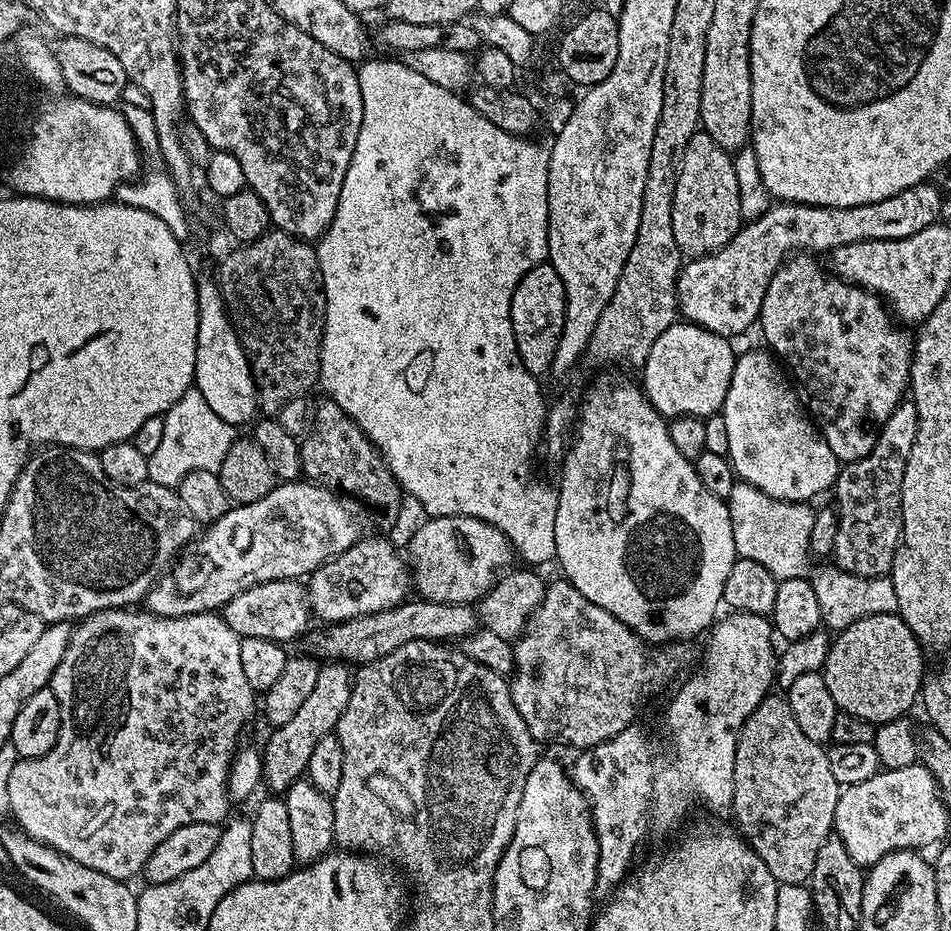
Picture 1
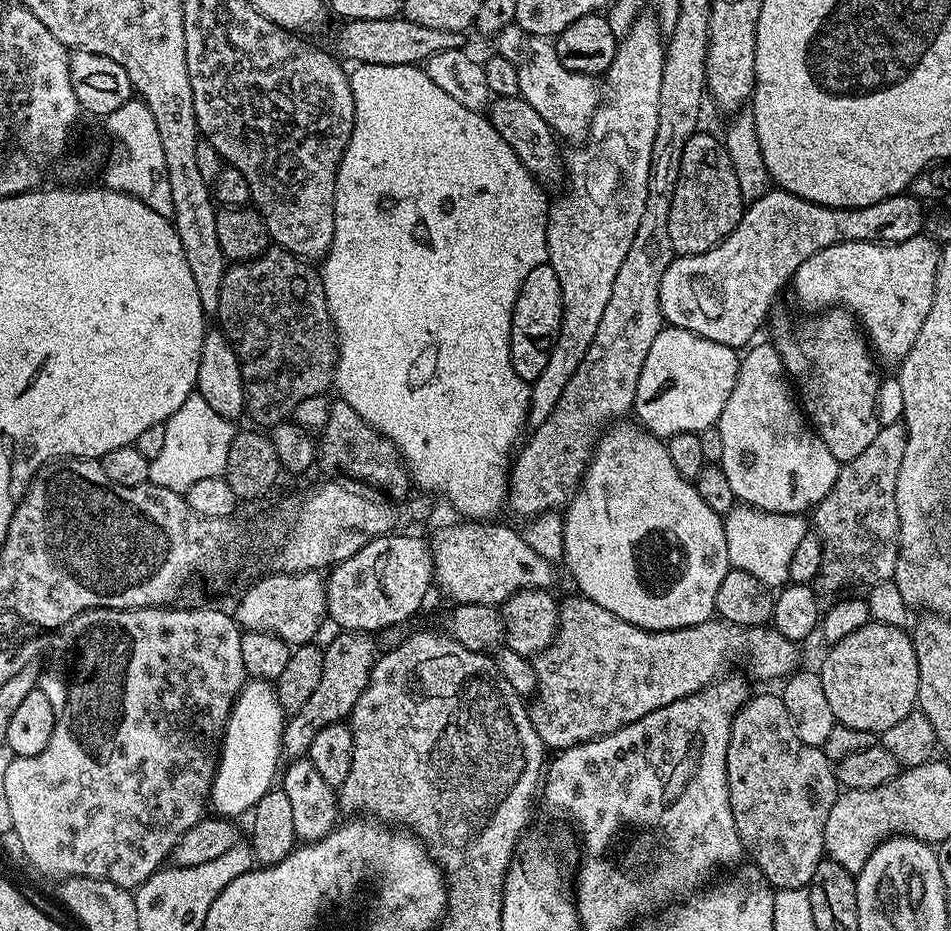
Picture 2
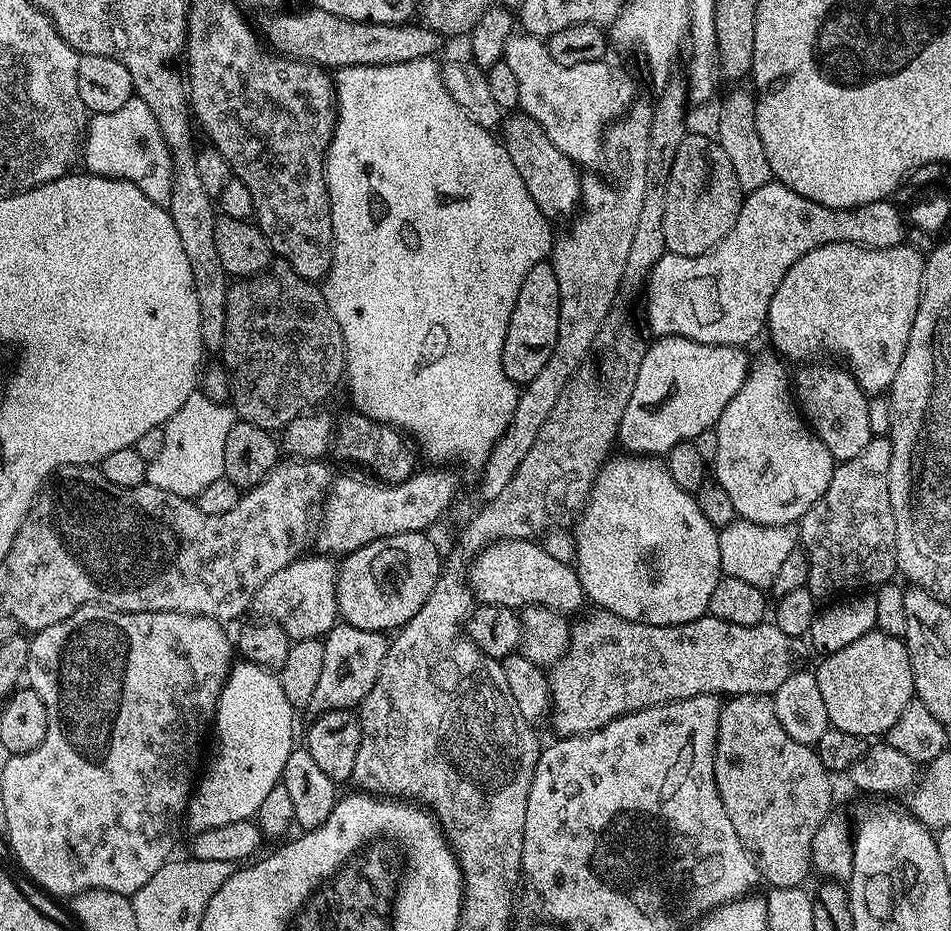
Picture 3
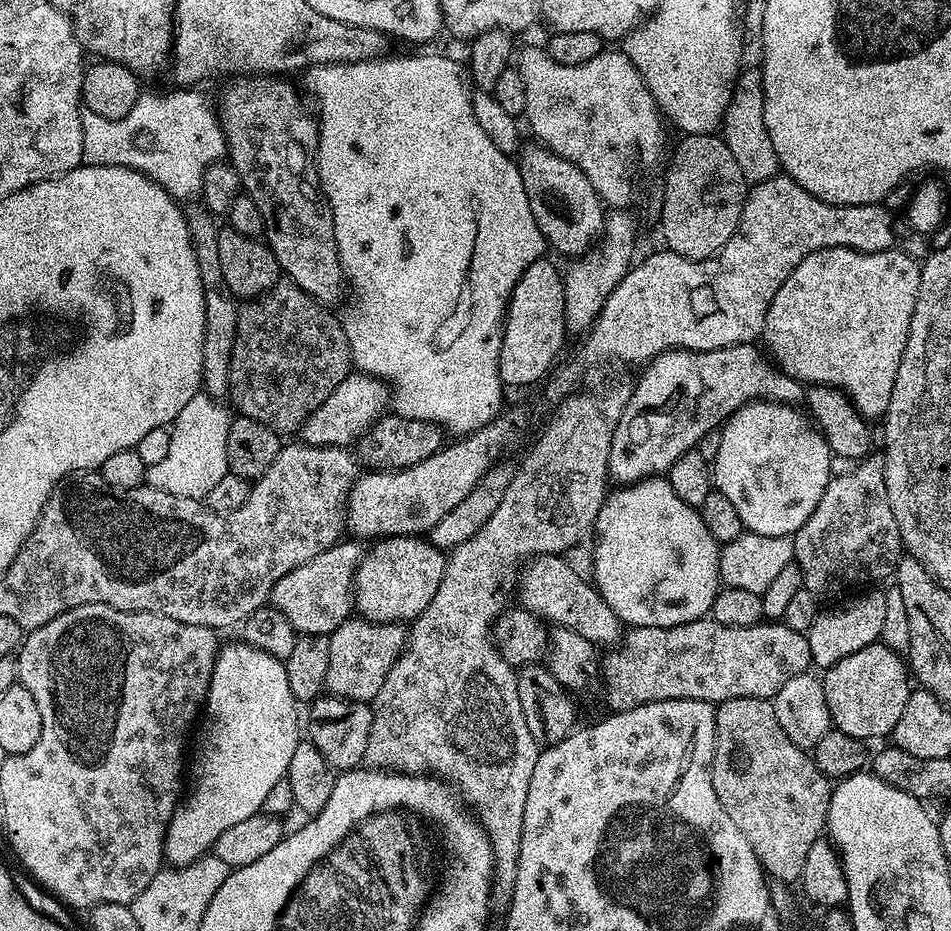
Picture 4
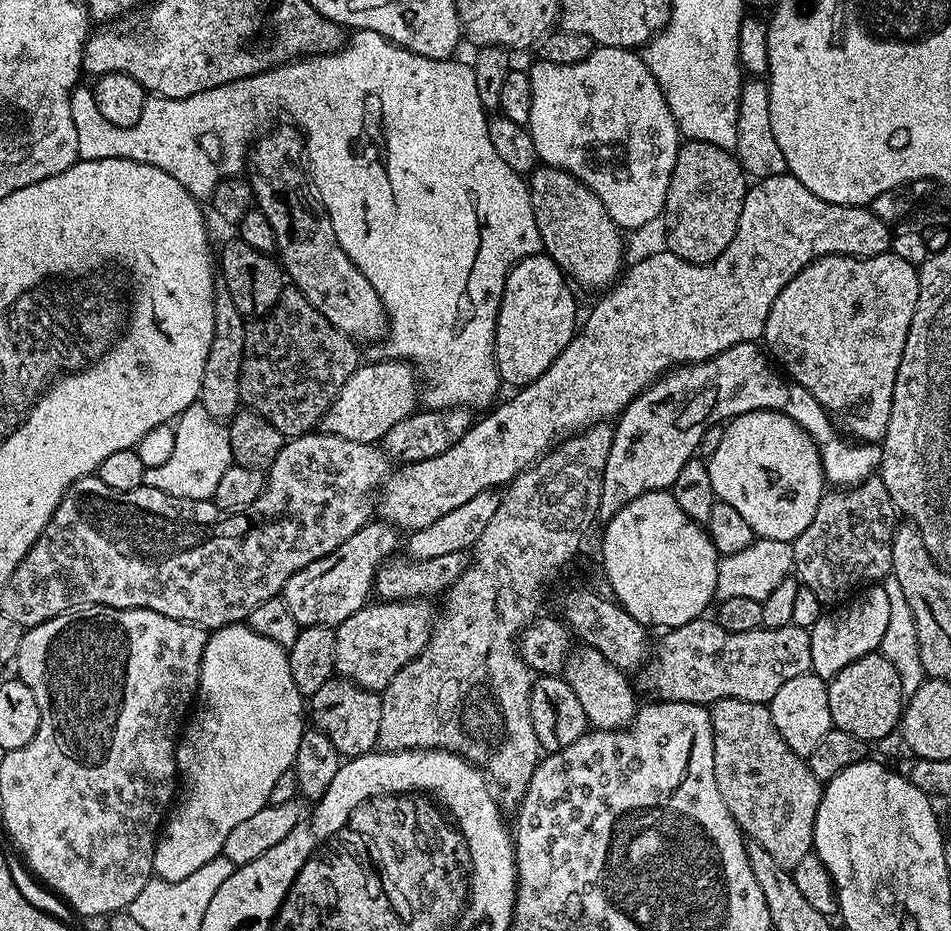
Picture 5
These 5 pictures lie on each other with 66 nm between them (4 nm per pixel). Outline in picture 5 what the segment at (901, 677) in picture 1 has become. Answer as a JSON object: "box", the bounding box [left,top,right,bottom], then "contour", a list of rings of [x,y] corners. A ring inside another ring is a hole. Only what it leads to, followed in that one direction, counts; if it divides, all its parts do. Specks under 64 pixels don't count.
{"box":[827,651,906,742],"contour":[[[879,651],[858,658],[858,662],[850,662],[846,670],[838,670],[835,678],[827,681],[827,686],[833,728],[841,728],[846,734],[869,742],[897,731],[904,714],[906,695],[897,670]]]}

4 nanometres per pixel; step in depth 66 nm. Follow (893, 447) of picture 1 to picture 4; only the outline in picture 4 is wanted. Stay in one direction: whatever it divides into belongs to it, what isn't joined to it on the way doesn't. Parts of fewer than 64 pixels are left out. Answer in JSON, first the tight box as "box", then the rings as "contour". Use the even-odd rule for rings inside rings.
{"box":[792,454,902,598],"contour":[[[869,454],[863,460],[853,463],[849,472],[833,475],[828,481],[822,498],[818,498],[818,506],[814,506],[814,514],[806,518],[804,525],[794,533],[792,551],[794,563],[802,572],[804,587],[817,598],[836,596],[847,588],[859,589],[861,586],[876,586],[879,580],[893,575],[896,565],[902,559],[900,543],[900,527],[894,522],[894,514],[890,510],[890,502],[886,494],[886,474],[884,458],[880,454]]]}

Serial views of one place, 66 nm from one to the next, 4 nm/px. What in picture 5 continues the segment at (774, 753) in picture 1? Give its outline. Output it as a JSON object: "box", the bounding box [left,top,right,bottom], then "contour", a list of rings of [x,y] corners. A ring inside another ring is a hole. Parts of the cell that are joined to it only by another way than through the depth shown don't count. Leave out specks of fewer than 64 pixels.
{"box":[710,698,822,869],"contour":[[[726,698],[717,700],[710,711],[714,734],[714,782],[718,782],[718,794],[722,794],[726,810],[730,810],[745,837],[758,842],[778,866],[793,869],[813,851],[814,818],[818,812],[822,781],[814,778],[805,757],[794,754],[794,750],[786,746],[782,734],[778,734],[778,726],[774,726],[768,704]]]}

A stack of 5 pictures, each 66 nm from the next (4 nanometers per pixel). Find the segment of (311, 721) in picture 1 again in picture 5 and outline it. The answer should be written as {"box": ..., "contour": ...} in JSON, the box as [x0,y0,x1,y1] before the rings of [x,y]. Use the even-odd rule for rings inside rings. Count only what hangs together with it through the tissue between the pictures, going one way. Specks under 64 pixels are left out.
{"box":[334,599,434,693],"contour":[[[427,599],[369,602],[362,610],[350,614],[346,622],[336,625],[334,662],[336,672],[367,692],[383,693],[386,686],[426,646],[432,636],[434,608]]]}

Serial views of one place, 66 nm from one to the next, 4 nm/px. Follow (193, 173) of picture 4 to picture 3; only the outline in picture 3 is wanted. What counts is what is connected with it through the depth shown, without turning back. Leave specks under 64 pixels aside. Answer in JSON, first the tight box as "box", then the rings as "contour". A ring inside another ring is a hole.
{"box":[82,98,174,205],"contour":[[[133,98],[126,102],[126,106],[122,106],[122,110],[114,110],[114,114],[95,115],[89,124],[87,121],[82,144],[86,152],[88,148],[87,166],[98,166],[98,170],[117,171],[119,179],[138,185],[142,191],[151,195],[156,204],[163,205],[172,197],[172,174],[174,171],[172,153],[168,151],[168,144],[162,138],[158,122],[152,111],[146,106],[146,102]]]}

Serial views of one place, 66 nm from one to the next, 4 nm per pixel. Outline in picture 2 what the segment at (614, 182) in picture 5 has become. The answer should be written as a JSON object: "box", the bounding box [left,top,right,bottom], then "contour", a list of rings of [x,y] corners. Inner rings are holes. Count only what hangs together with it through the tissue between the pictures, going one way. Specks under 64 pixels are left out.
{"box":[494,22,598,137],"contour":[[[514,22],[494,37],[494,48],[510,66],[514,66],[520,99],[530,102],[530,106],[542,114],[557,137],[583,137],[587,133],[598,103],[598,84],[593,77],[566,70],[562,62],[558,62],[556,46],[551,39],[531,36]]]}

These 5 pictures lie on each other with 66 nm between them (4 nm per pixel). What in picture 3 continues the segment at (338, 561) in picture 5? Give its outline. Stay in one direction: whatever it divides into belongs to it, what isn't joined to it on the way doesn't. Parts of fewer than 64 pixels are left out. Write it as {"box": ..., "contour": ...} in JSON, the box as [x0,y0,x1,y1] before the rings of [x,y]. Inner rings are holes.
{"box":[251,554,338,642],"contour":[[[316,554],[316,557],[307,559],[293,560],[278,570],[274,578],[266,578],[262,590],[258,590],[252,599],[251,611],[257,612],[261,621],[277,624],[292,642],[321,639],[338,623],[337,565],[332,565],[333,561],[324,554]]]}

